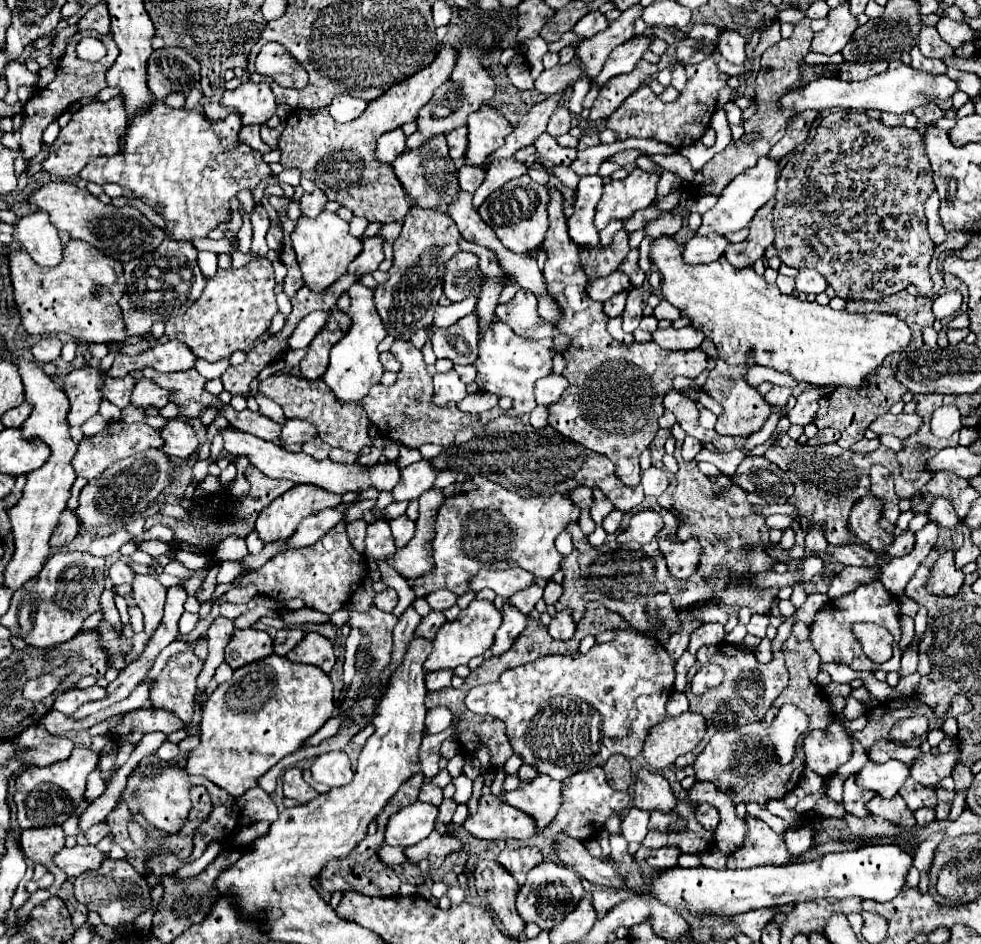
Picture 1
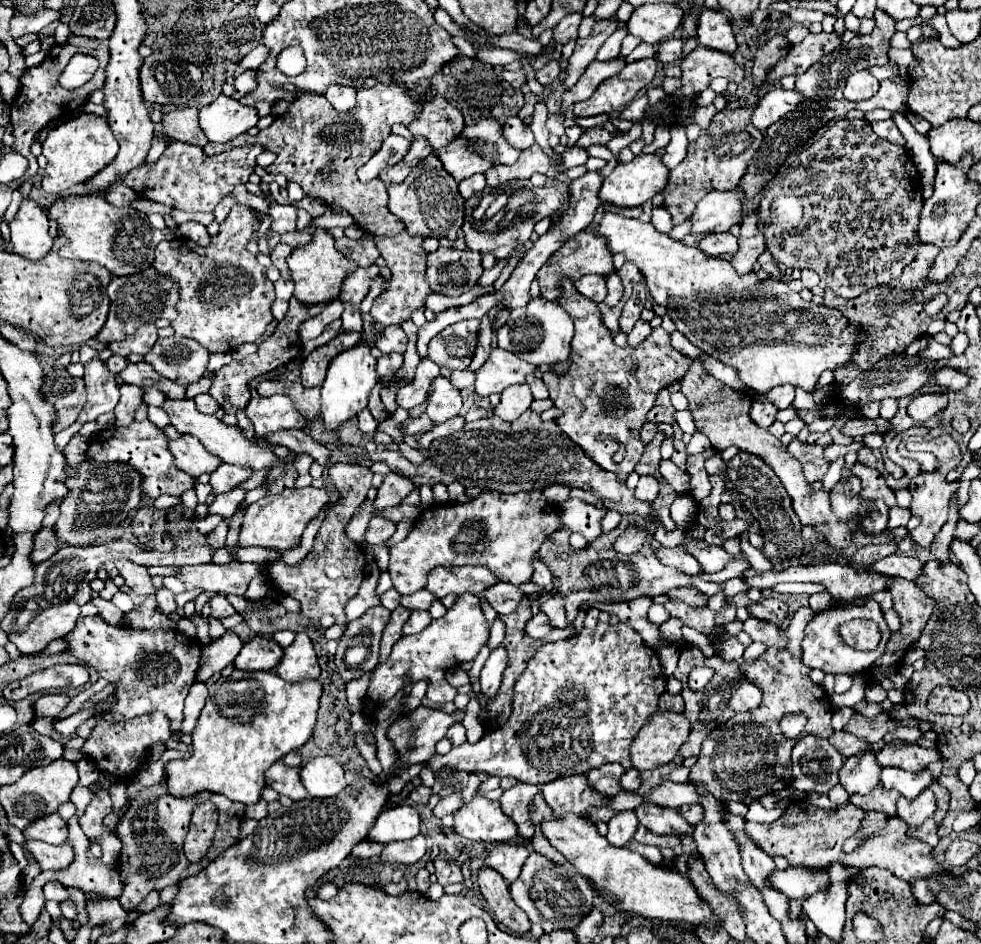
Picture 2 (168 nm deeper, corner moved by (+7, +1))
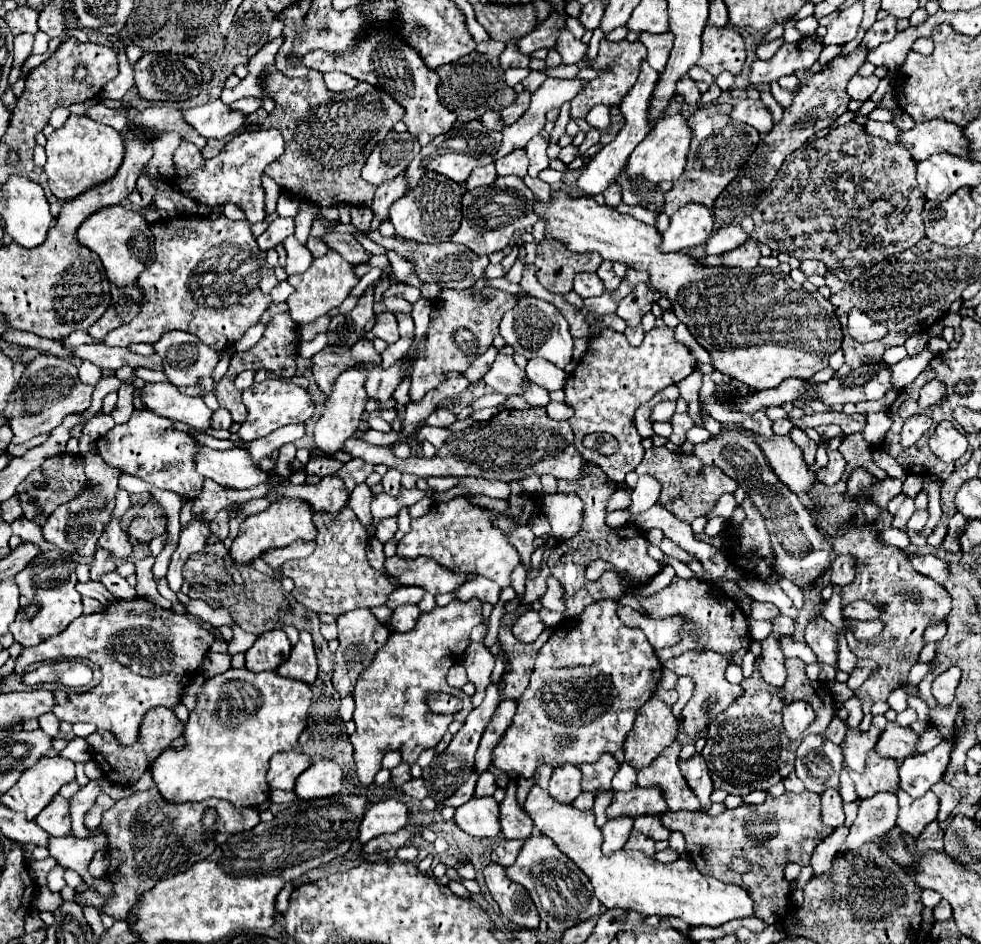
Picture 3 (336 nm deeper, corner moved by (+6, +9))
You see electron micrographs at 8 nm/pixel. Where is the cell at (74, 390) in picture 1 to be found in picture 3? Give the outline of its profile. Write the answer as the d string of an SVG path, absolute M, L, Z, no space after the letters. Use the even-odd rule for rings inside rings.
M39 353L25 367L25 373L19 377L15 391L11 393L11 403L15 405L9 419L9 427L13 431L11 443L25 443L35 435L53 431L67 415L85 411L91 405L91 393L93 387L81 383L77 377L77 367L71 361L49 353Z

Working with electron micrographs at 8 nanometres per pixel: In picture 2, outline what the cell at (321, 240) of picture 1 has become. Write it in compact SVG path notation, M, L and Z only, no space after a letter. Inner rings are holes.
M316 229L310 243L296 247L292 251L292 255L288 257L288 267L292 271L292 279L294 279L294 287L296 287L294 297L300 303L324 303L324 301L338 297L342 279L358 265L336 249L334 237L326 229Z

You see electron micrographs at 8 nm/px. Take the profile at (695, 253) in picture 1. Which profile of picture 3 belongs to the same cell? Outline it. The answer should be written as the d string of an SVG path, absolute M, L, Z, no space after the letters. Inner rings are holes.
M725 225L721 229L717 229L711 239L707 241L707 255L723 255L729 253L733 249L737 249L739 245L743 245L749 239L749 235L741 229L741 225Z

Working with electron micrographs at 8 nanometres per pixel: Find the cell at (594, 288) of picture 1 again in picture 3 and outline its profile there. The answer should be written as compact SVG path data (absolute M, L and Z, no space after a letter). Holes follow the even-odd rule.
M577 273L573 279L573 291L587 299L587 297L597 297L603 293L603 281L597 277L597 273Z

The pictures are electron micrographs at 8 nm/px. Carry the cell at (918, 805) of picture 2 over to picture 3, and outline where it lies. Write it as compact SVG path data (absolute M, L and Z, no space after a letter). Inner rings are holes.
M905 791L897 793L899 797L899 817L897 827L911 835L911 839L917 839L923 829L937 819L937 797L933 791L927 791L923 797L913 799Z

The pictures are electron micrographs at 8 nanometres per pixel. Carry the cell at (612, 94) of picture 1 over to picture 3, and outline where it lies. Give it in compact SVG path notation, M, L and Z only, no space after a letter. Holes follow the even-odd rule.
M603 39L601 47L599 47L599 53L597 53L597 59L591 63L593 69L599 69L599 75L593 81L589 81L585 85L585 89L581 89L573 97L573 101L571 101L571 117L573 119L585 117L595 105L607 105L607 107L619 105L623 101L623 97L629 93L629 89L635 85L637 69L639 69L639 63L643 59L645 59L645 45L641 45L641 41L635 41L635 43L629 43L629 41L611 43L611 41Z

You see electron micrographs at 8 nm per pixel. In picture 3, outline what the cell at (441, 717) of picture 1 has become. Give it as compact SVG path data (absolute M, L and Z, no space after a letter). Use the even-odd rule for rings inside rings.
M477 599L467 601L465 605L451 601L445 607L421 613L411 631L391 633L385 647L377 649L375 661L359 675L353 691L353 721L357 731L351 735L351 745L361 785L367 787L373 783L387 751L399 751L403 761L413 765L423 749L435 747L441 741L453 721L465 721L471 711L471 699L461 689L449 687L445 675L457 657L469 647L469 633L483 619L481 605L483 603ZM429 693L451 693L453 697L459 697L465 707L455 715L431 713L427 707Z

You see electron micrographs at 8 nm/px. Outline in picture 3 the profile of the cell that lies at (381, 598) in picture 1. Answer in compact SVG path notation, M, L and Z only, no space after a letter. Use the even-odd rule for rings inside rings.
M357 609L349 611L341 617L337 617L337 627L339 627L339 649L335 651L335 671L333 671L333 687L341 697L347 697L355 689L355 681L369 667L369 661L373 661L373 653L387 641L389 631L385 629L383 623L379 623L369 609Z

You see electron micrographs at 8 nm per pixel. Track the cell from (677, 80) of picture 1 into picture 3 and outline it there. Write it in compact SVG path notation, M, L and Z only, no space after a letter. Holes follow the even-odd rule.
M689 75L681 77L681 81L677 81L677 93L683 95L685 103L689 103L689 105L699 105L699 101L701 101L701 93L697 89L697 83Z

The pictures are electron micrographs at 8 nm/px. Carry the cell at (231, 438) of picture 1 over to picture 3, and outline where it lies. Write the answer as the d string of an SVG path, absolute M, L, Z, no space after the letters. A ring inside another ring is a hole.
M145 383L141 391L143 405L163 417L187 423L199 431L209 427L211 409L203 403L203 397L181 395L177 387L165 383Z

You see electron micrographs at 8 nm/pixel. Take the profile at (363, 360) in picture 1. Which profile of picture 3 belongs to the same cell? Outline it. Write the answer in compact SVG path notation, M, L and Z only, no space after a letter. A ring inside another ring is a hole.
M347 369L345 373L341 373L341 377L335 381L333 385L333 393L325 403L325 411L323 417L317 421L315 431L313 431L313 445L325 453L325 455L333 455L337 451L343 449L343 443L353 437L359 431L359 421L361 421L361 413L365 409L367 397L365 397L365 373L367 369Z

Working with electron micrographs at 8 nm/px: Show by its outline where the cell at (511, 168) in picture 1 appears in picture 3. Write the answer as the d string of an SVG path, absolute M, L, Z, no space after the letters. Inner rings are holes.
M517 149L505 157L501 157L501 161L495 161L497 173L499 175L517 175L517 177L525 177L527 175L527 167L529 167L529 159L525 149Z

